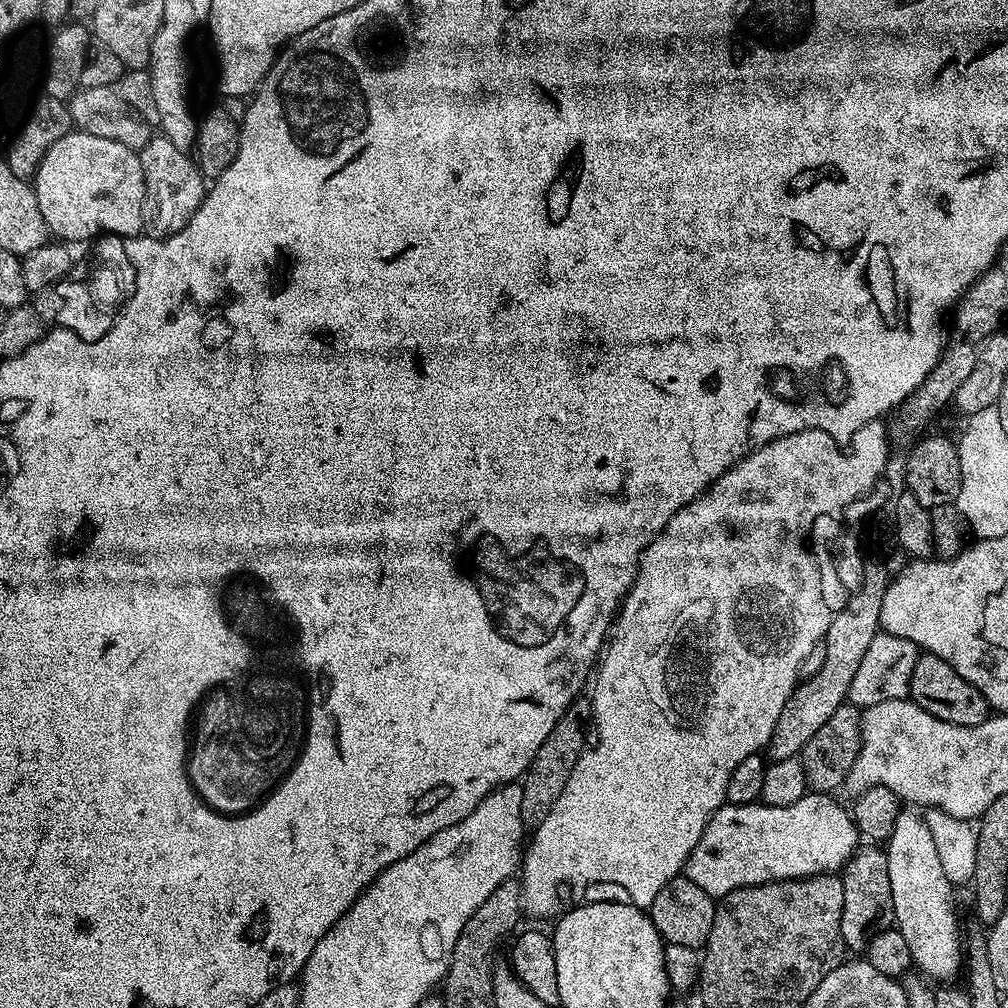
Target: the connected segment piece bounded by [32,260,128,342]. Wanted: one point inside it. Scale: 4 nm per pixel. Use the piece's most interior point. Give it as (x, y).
(68, 304)

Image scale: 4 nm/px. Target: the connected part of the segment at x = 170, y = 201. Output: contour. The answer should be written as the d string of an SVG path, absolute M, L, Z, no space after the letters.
M163 134L153 135L144 148L139 149L140 165L144 171L142 198L143 231L149 236L173 236L190 222L190 218L204 201L206 178L196 167L195 159L183 149L174 146Z

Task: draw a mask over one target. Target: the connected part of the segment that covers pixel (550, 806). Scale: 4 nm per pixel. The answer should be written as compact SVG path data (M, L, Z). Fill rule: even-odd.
M578 698L558 718L554 730L550 730L550 735L546 737L546 742L538 746L538 754L530 762L527 772L522 777L522 822L525 829L534 830L554 810L554 802L558 802L558 794L566 786L570 779L570 770L578 762L580 755L586 750L584 735L589 735L592 719L592 702L588 698Z

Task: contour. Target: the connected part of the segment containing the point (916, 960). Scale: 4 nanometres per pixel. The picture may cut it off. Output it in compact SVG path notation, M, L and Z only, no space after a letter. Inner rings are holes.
M901 810L894 822L894 830L886 841L888 869L890 870L890 894L894 894L895 927L910 948L912 963L921 968L928 976L940 980L936 982L952 982L962 972L962 924L956 921L956 900L952 897L954 885L946 878L942 870L942 862L938 859L938 850L934 846L934 838L930 838L930 830L926 826L923 815L916 810Z

